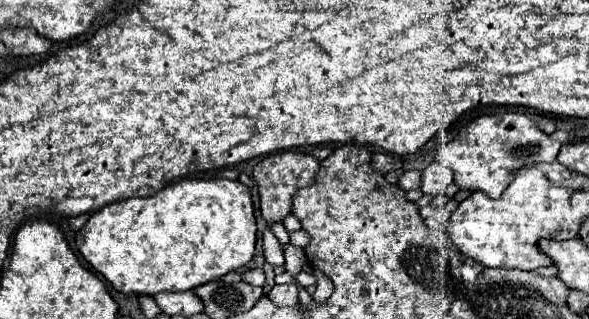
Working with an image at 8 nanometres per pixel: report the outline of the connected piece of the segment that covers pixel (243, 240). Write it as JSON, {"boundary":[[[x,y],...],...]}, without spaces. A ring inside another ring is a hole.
{"boundary":[[[183,178],[149,198],[129,198],[111,202],[99,208],[75,236],[75,246],[81,256],[105,276],[105,280],[119,292],[149,294],[185,292],[205,282],[217,280],[223,274],[245,266],[255,254],[257,224],[249,188],[237,180],[203,180]]]}

